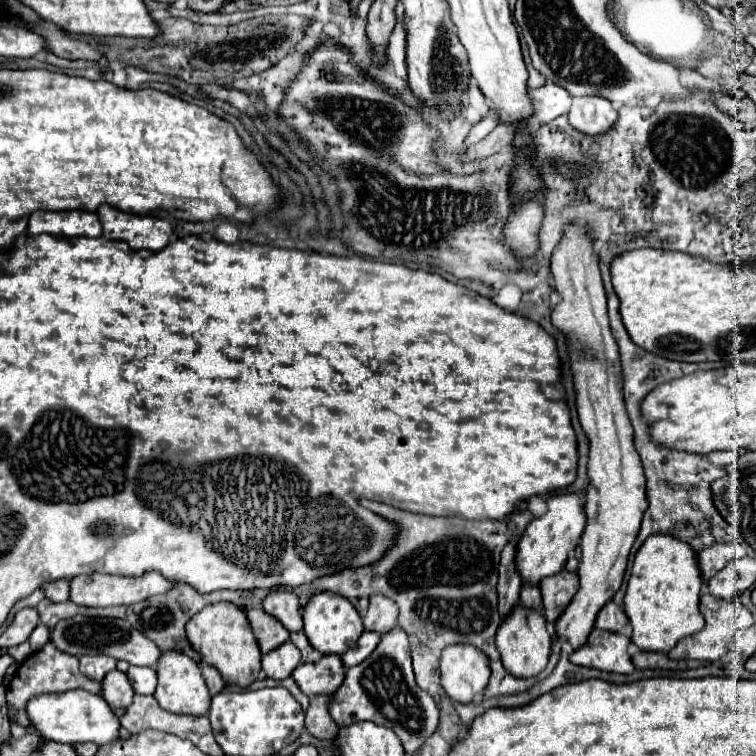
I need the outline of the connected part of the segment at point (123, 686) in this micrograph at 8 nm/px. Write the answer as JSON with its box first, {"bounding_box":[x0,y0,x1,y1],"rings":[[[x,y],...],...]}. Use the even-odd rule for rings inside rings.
{"bounding_box":[102,670,134,708],"rings":[[[112,670],[102,680],[102,698],[110,708],[128,708],[134,698],[132,684],[128,682],[128,676],[120,670]]]}

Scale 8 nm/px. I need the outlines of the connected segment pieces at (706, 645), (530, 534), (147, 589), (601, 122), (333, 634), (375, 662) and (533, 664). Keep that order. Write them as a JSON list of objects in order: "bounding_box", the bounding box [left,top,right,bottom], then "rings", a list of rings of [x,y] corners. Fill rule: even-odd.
[{"bounding_box":[668,592,754,660],"rings":[[[704,592],[702,598],[700,598],[700,610],[706,618],[706,626],[692,634],[692,636],[686,636],[682,638],[670,652],[668,652],[668,658],[672,660],[682,660],[682,658],[694,658],[694,660],[720,660],[726,652],[726,640],[734,636],[736,630],[740,628],[750,628],[754,624],[754,618],[752,618],[752,612],[748,608],[744,608],[738,600],[722,600],[722,598],[714,598],[712,594]]]},{"bounding_box":[516,492,586,584],"rings":[[[568,492],[568,494],[554,494],[546,500],[548,510],[540,518],[534,518],[520,542],[518,542],[518,554],[516,554],[516,566],[522,576],[522,582],[538,584],[544,576],[558,574],[564,568],[564,562],[568,558],[568,552],[578,546],[578,540],[586,526],[586,514],[584,514],[584,502],[580,492]]]},{"bounding_box":[70,572,174,608],"rings":[[[146,572],[140,578],[126,578],[126,576],[114,576],[114,574],[80,574],[70,580],[70,600],[78,606],[94,606],[94,608],[106,608],[106,606],[122,606],[122,604],[136,604],[140,600],[146,600],[156,594],[164,594],[174,584],[158,572]]]},{"bounding_box":[568,98,618,136],"rings":[[[574,98],[568,112],[568,122],[570,126],[574,126],[574,130],[586,136],[606,134],[618,120],[618,114],[608,114],[612,112],[612,108],[614,104],[604,98]],[[594,108],[602,114],[594,114]]]},{"bounding_box":[304,592,364,656],"rings":[[[326,592],[326,594],[314,594],[314,598],[310,598],[308,606],[304,608],[304,632],[306,632],[312,648],[316,648],[320,654],[338,654],[340,656],[356,644],[356,640],[360,638],[364,628],[362,628],[360,614],[346,598],[342,598],[340,594]]]},{"bounding_box":[330,626,438,754],"rings":[[[400,626],[382,634],[376,650],[364,662],[348,670],[330,704],[330,716],[338,726],[350,726],[362,720],[386,726],[396,732],[408,754],[416,752],[434,734],[438,728],[438,708],[430,694],[420,690],[414,680],[408,634]]]},{"bounding_box":[496,602,552,678],"rings":[[[518,602],[512,608],[512,612],[502,618],[500,628],[496,632],[496,646],[502,656],[504,668],[518,678],[536,676],[546,668],[548,656],[550,656],[550,642],[552,642],[552,636],[546,628],[544,614],[534,608],[524,608],[522,602]]]}]

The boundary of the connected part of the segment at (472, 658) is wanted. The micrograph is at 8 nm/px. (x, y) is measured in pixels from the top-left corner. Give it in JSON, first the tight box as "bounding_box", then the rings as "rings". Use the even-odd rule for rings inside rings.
{"bounding_box":[440,644,490,702],"rings":[[[454,644],[440,654],[440,684],[456,702],[474,702],[490,678],[490,660],[476,646]]]}

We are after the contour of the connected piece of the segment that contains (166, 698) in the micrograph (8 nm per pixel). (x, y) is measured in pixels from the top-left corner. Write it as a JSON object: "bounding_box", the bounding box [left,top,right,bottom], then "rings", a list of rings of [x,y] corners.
{"bounding_box":[154,650,210,716],"rings":[[[166,650],[160,654],[156,662],[156,672],[158,672],[158,688],[154,692],[154,698],[164,710],[174,714],[192,714],[192,716],[204,716],[208,712],[210,694],[202,678],[200,666],[192,658],[176,650]]]}

